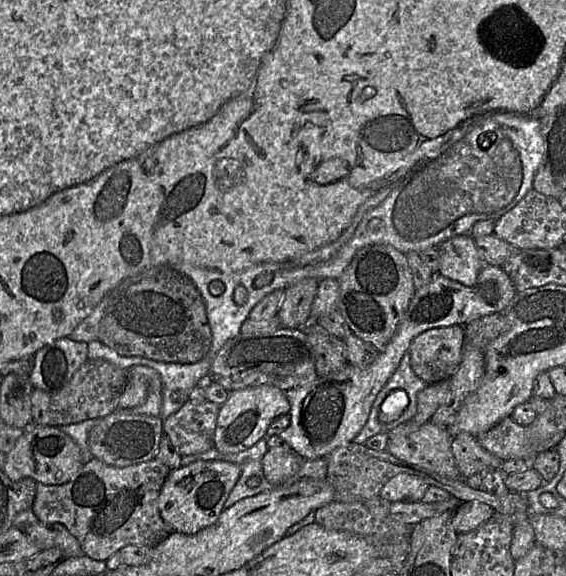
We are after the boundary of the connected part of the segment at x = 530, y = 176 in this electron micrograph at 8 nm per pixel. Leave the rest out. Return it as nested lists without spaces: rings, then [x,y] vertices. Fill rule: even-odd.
[[[501,112],[474,116],[456,128],[450,138],[428,158],[361,204],[351,224],[335,241],[323,247],[288,261],[255,264],[233,273],[191,264],[170,266],[190,278],[205,303],[212,343],[200,361],[182,364],[122,356],[99,340],[88,343],[88,358],[104,359],[125,370],[136,365],[155,369],[162,381],[161,418],[164,420],[189,401],[192,388],[200,379],[209,376],[217,352],[226,341],[240,334],[243,322],[266,295],[275,290],[285,290],[306,278],[338,280],[356,253],[366,246],[387,244],[404,254],[410,251],[420,253],[428,248],[436,248],[455,236],[468,234],[478,221],[498,220],[533,189],[542,154],[541,119]],[[216,280],[225,285],[220,296],[209,291],[209,285]],[[238,286],[243,286],[247,291],[247,299],[241,305],[233,298]]]

